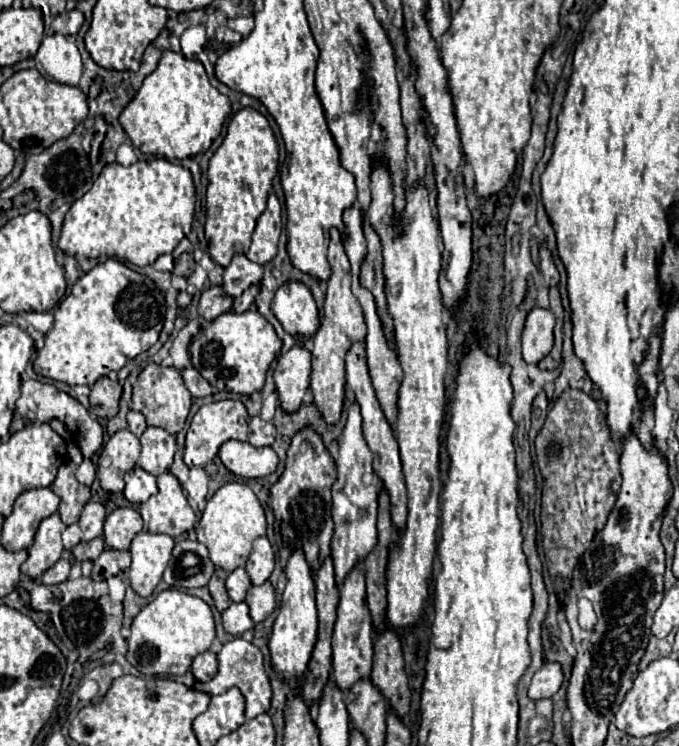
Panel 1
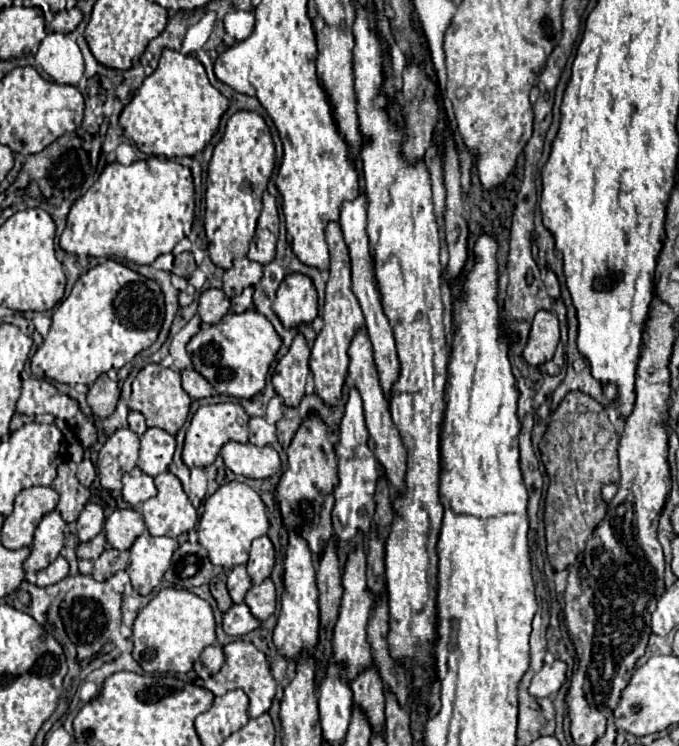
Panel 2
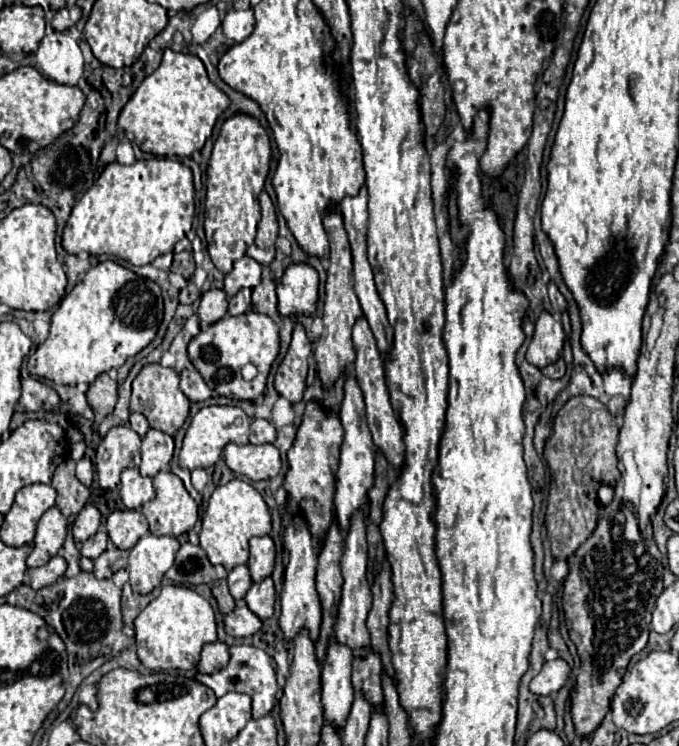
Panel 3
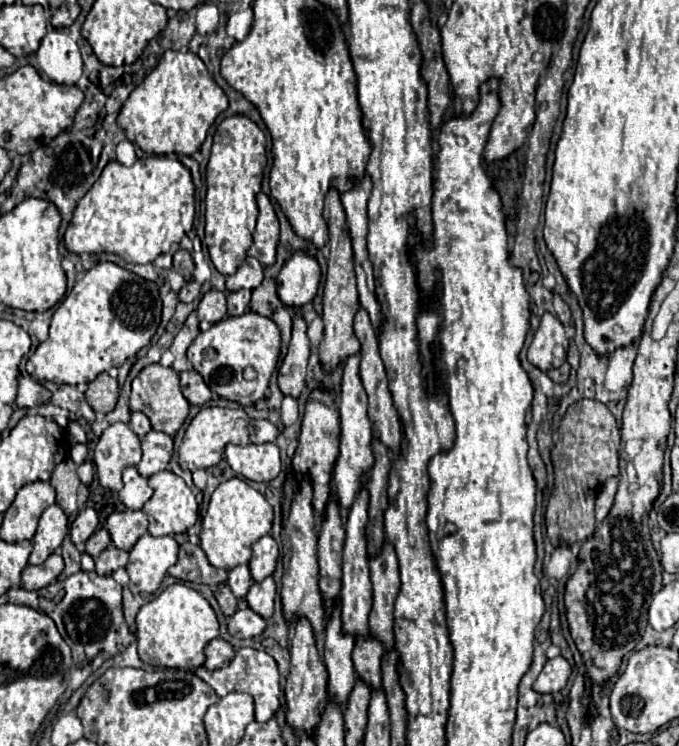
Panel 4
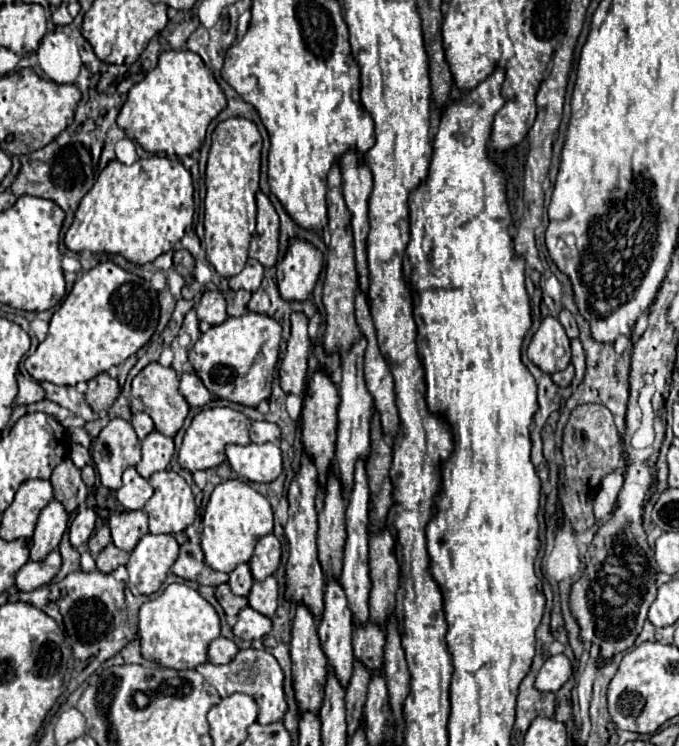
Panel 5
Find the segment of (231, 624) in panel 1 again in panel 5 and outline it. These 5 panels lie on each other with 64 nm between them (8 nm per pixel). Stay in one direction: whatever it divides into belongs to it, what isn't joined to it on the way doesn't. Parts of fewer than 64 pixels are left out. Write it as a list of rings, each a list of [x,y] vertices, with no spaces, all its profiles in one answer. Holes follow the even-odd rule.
[[[248,606],[238,614],[238,620],[234,624],[234,634],[242,640],[258,640],[266,636],[270,628],[272,628],[272,620]]]

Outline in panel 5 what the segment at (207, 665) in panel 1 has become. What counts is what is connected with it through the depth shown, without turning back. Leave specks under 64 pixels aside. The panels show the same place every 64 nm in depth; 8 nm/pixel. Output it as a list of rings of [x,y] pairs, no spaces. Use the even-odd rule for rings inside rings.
[[[216,638],[210,642],[210,648],[208,648],[208,660],[212,664],[228,664],[236,654],[240,652],[240,648],[230,640],[230,638]]]

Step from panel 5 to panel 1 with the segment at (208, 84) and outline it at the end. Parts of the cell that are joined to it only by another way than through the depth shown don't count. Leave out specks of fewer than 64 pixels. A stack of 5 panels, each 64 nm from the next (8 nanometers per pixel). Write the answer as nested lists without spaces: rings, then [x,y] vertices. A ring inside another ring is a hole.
[[[166,50],[158,68],[142,82],[136,96],[122,110],[120,124],[142,154],[182,160],[210,148],[228,112],[230,100],[210,84],[204,66],[198,60],[188,60],[178,52]]]

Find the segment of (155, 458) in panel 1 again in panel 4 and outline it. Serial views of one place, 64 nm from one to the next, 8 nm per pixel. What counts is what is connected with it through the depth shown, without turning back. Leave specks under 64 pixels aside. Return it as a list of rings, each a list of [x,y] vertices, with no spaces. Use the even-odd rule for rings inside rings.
[[[152,430],[142,440],[142,460],[136,468],[140,476],[150,478],[152,474],[166,470],[170,458],[172,458],[172,438],[164,432]]]

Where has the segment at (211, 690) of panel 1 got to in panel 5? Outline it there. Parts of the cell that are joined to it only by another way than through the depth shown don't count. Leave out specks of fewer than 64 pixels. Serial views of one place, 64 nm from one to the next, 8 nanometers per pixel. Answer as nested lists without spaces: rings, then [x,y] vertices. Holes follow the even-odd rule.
[[[240,650],[238,656],[230,662],[230,664],[224,664],[224,666],[218,666],[218,664],[210,664],[210,662],[204,662],[196,668],[198,672],[202,672],[202,676],[206,678],[206,682],[210,686],[214,686],[220,696],[228,696],[228,694],[234,694],[234,692],[242,692],[242,694],[248,694],[256,700],[260,712],[258,712],[258,722],[260,724],[272,724],[272,722],[282,722],[286,710],[288,710],[288,704],[286,704],[286,696],[284,696],[284,672],[278,664],[278,660],[266,652],[266,650]]]

